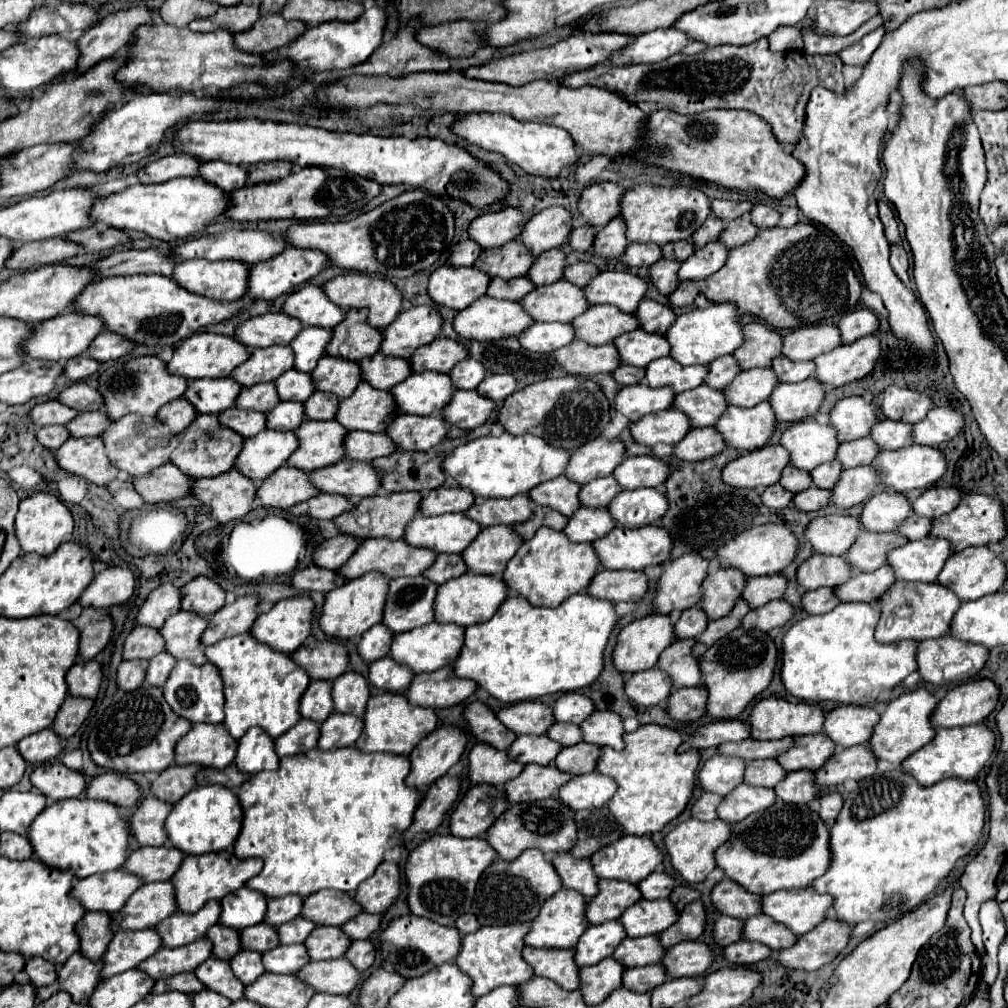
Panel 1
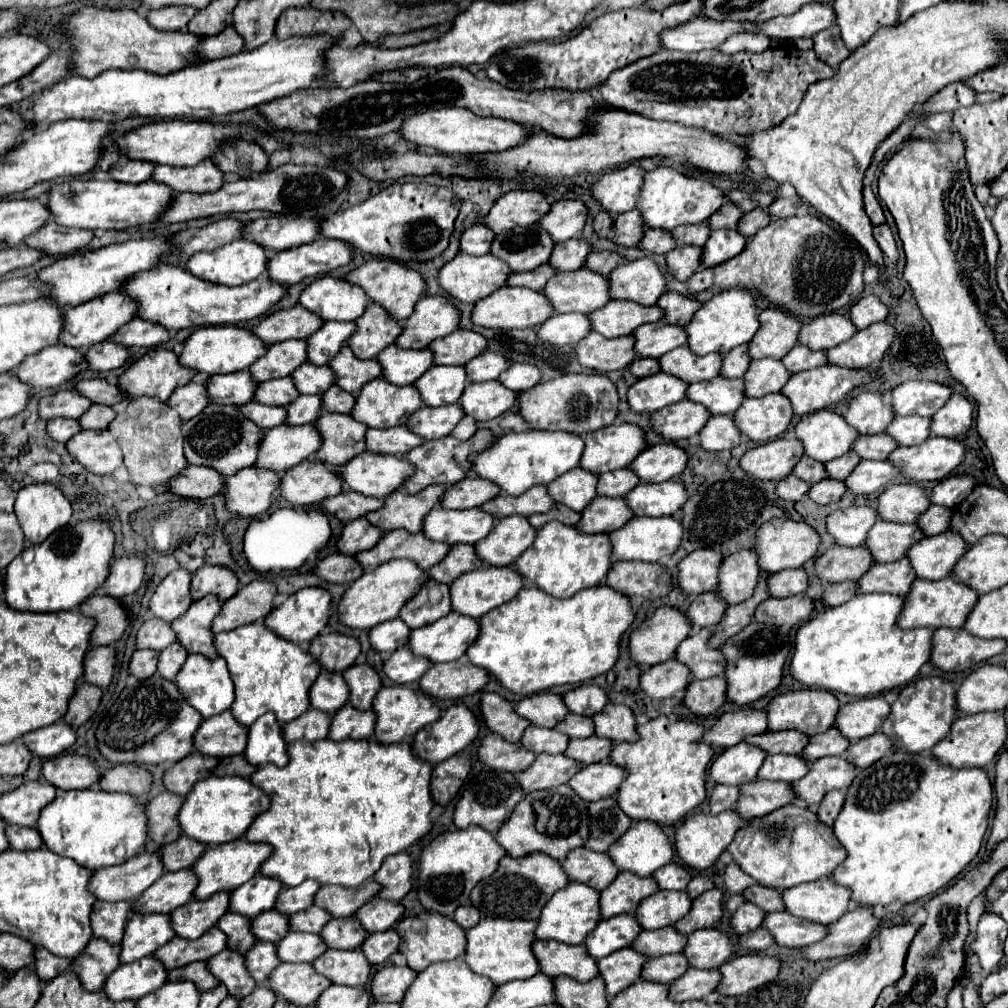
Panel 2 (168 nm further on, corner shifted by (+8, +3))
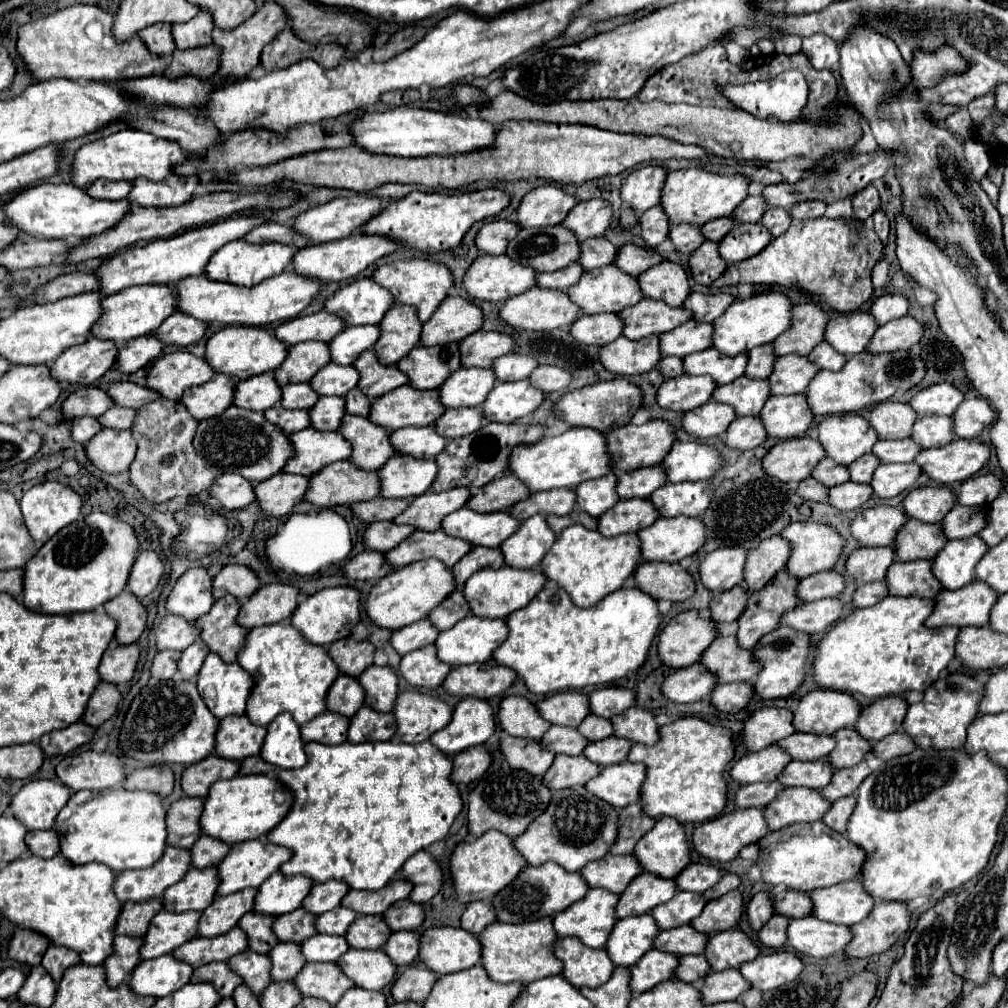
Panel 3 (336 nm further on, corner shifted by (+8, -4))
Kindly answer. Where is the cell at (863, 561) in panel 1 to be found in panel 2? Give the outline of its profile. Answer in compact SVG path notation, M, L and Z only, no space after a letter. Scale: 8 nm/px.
M877 520L863 546L871 548L871 556L875 558L897 558L901 560L909 546L919 542L923 532L917 524L891 524Z

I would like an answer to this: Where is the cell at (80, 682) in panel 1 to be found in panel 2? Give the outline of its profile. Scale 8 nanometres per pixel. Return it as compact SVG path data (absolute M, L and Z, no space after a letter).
M111 646L89 648L81 680L105 690L113 678L113 664L115 664L115 650Z

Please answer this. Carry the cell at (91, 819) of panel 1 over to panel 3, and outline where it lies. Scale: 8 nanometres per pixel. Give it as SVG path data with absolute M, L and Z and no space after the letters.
M109 789L99 793L89 801L89 791L77 791L71 795L67 805L61 809L55 821L55 829L61 837L61 853L71 859L77 865L83 863L103 863L111 867L113 871L121 873L125 869L145 869L151 867L153 863L159 861L167 847L167 827L165 827L165 815L167 807L161 799L161 795L151 793L151 791L127 791L127 789Z

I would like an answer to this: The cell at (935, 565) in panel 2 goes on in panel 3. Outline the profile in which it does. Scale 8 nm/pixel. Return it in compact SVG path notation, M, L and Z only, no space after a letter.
M977 535L949 541L933 559L933 573L937 579L941 579L945 589L961 589L975 579L975 565L987 551L987 543L983 543L983 539Z

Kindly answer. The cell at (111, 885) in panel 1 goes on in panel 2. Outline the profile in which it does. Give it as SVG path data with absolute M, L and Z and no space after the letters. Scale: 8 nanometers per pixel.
M143 852L127 860L127 864L117 864L115 868L103 868L93 872L89 878L89 892L97 900L119 902L135 900L145 888L149 888L163 874L163 864L157 852Z

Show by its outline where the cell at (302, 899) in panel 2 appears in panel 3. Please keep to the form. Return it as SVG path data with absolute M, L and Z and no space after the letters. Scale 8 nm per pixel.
M335 881L317 883L317 885L313 885L311 893L303 901L303 907L307 911L311 911L313 915L327 913L327 911L331 911L331 909L341 905L341 901L343 901L343 897L347 895L349 889L351 887L347 887L345 883L335 883Z

